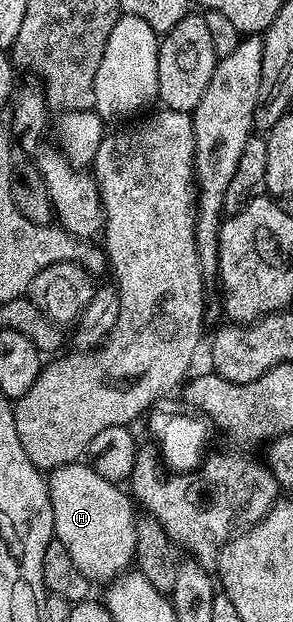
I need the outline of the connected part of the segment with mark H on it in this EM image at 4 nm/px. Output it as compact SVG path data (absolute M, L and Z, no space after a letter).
M84 461L52 468L47 480L50 505L54 509L54 535L59 543L66 545L74 565L78 565L78 569L82 569L82 573L93 584L107 585L120 578L133 566L136 557L138 515L137 512L132 512L133 500L125 492L124 496L117 484L106 481L106 477L98 477L98 473L94 473L94 469Z

